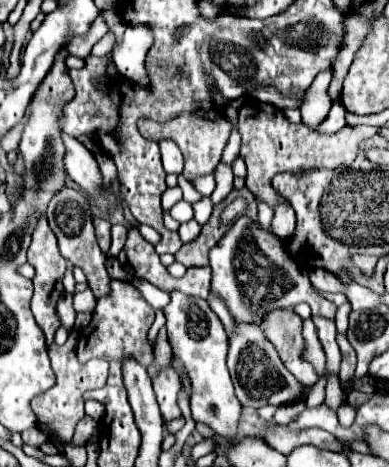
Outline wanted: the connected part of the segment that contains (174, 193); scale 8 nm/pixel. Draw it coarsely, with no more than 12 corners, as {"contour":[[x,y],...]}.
{"contour":[[170,187],[162,195],[164,211],[182,199],[180,187]]}

